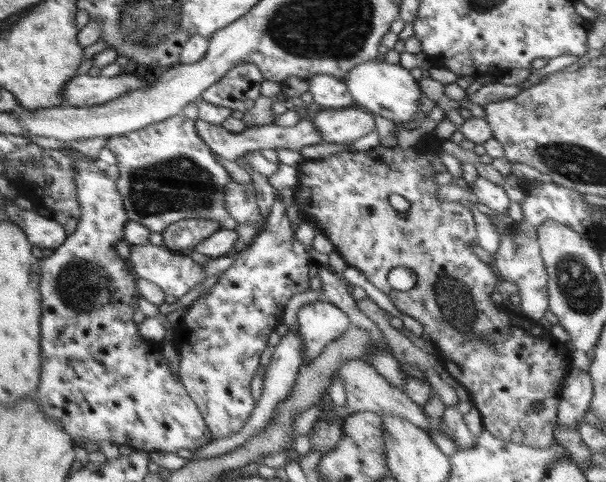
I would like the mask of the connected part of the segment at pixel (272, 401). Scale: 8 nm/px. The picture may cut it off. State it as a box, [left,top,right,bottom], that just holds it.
[192,329,302,461]

